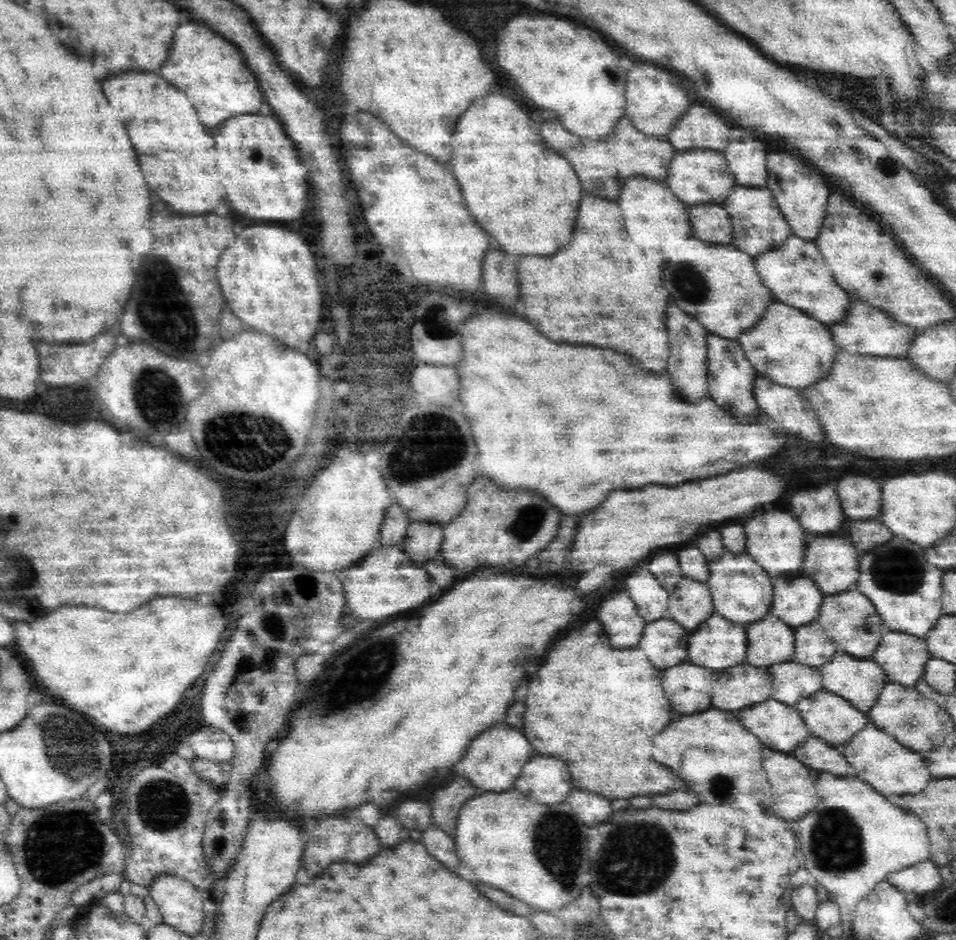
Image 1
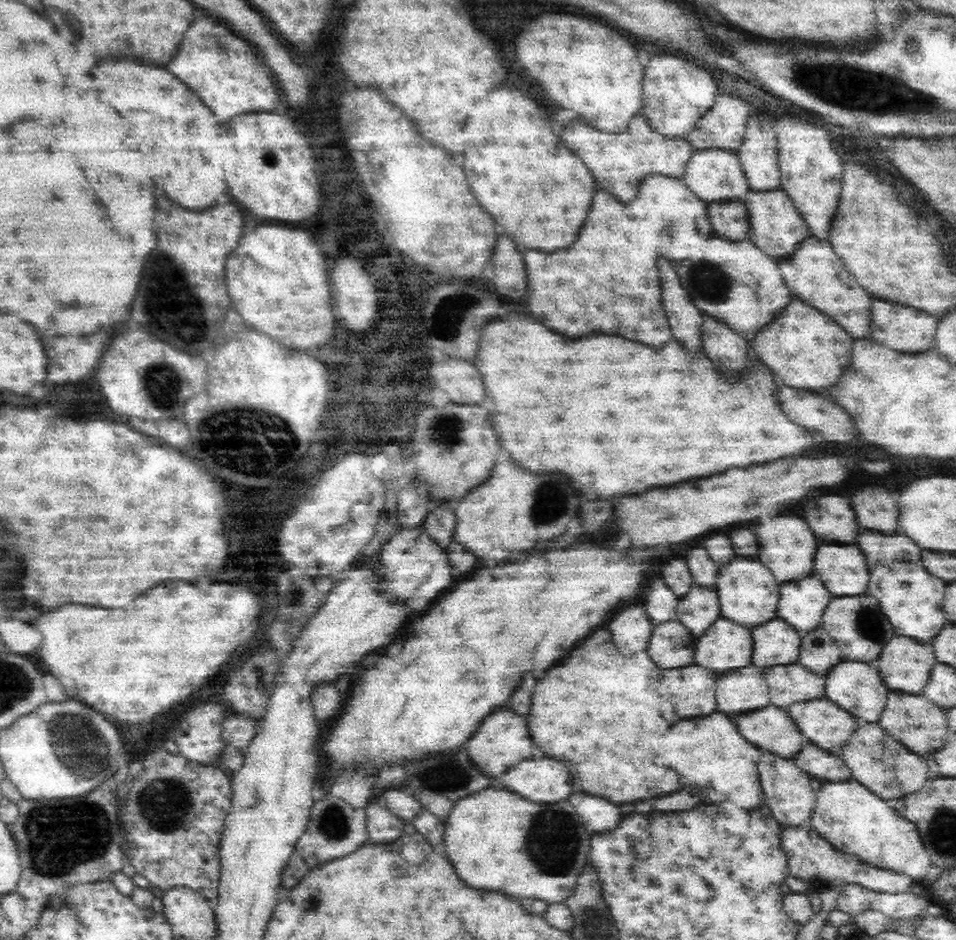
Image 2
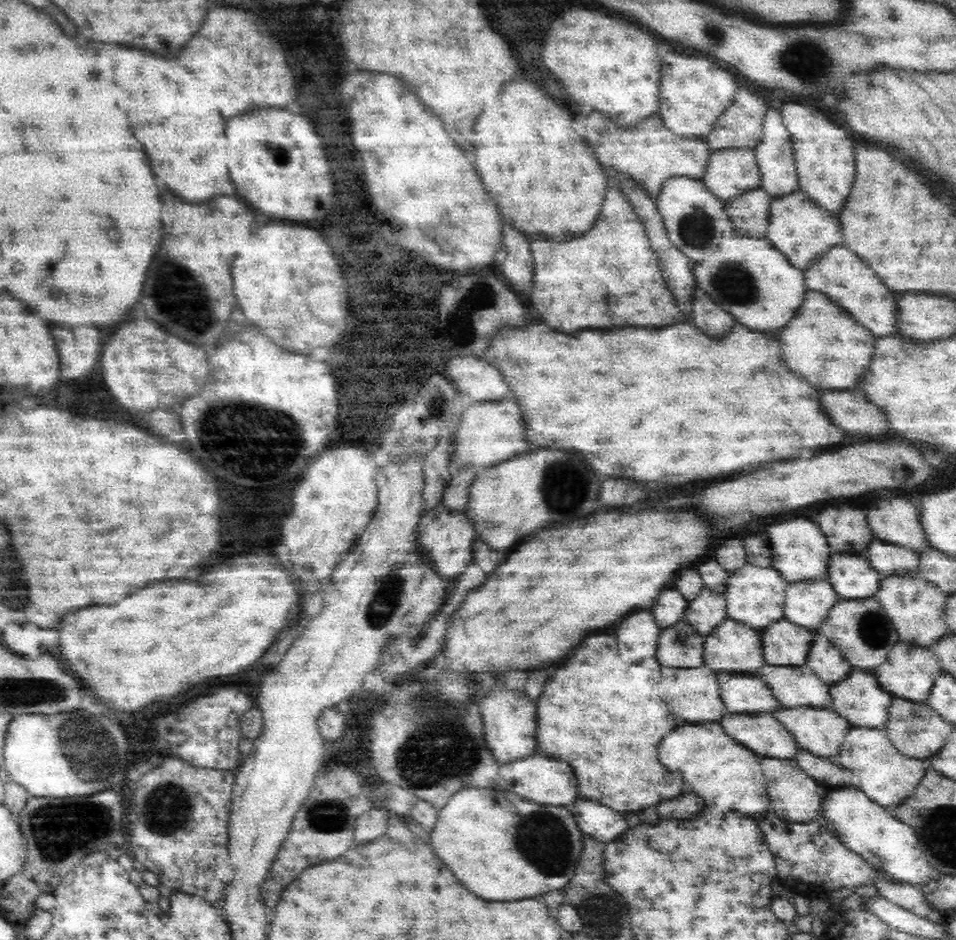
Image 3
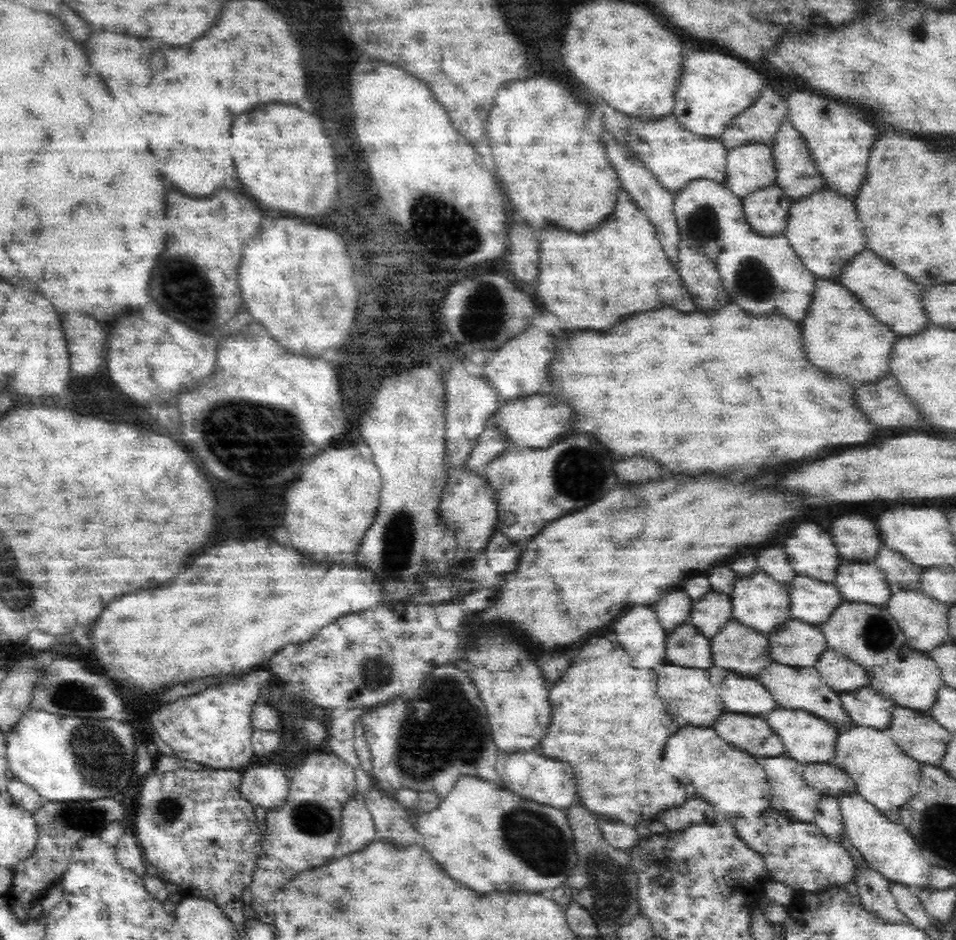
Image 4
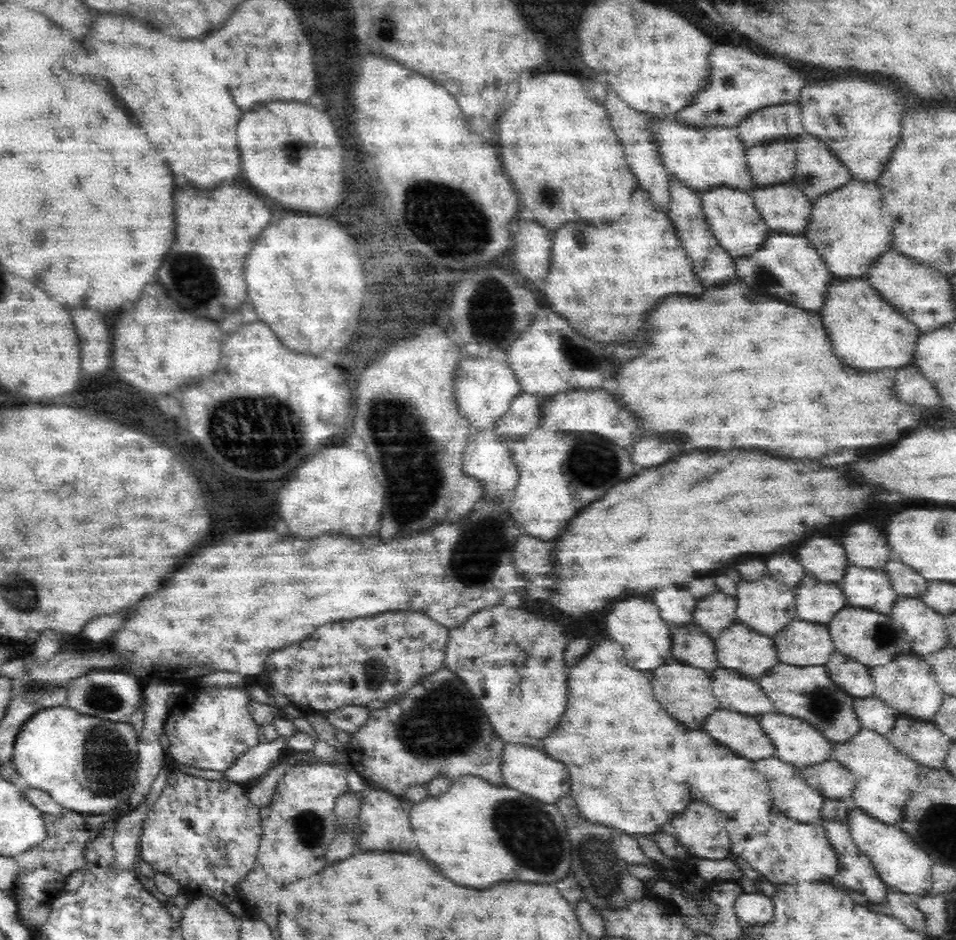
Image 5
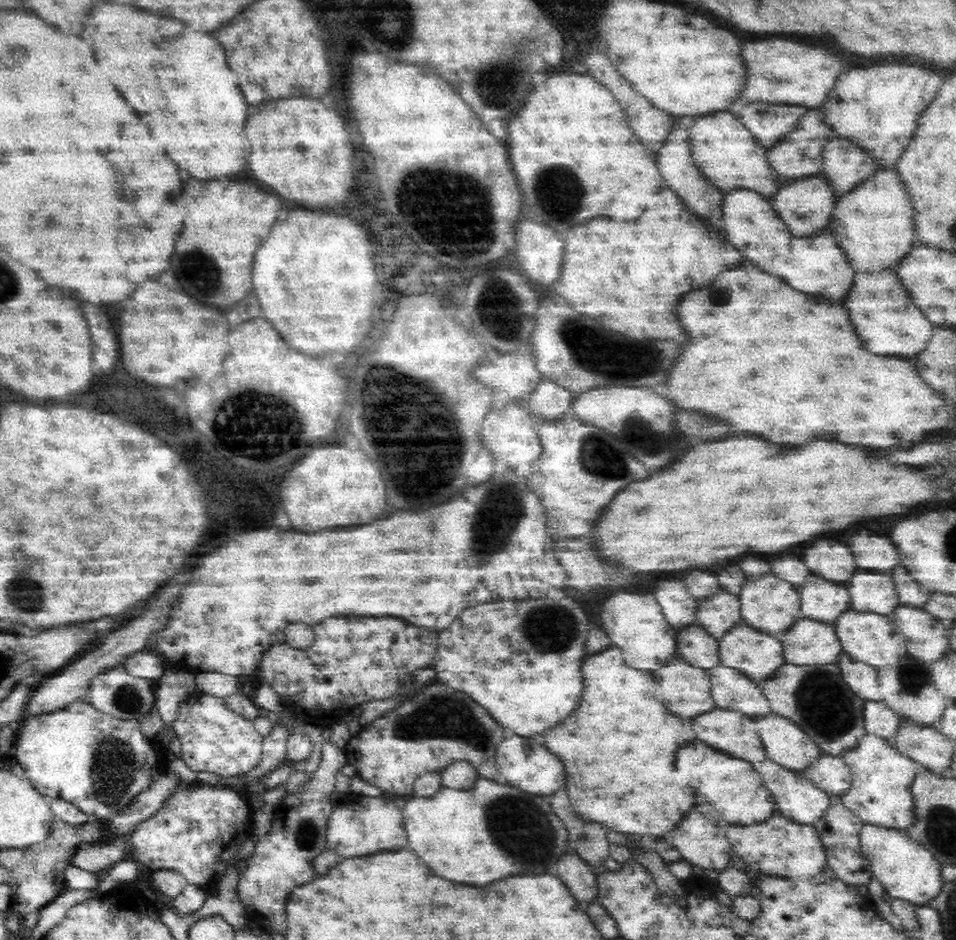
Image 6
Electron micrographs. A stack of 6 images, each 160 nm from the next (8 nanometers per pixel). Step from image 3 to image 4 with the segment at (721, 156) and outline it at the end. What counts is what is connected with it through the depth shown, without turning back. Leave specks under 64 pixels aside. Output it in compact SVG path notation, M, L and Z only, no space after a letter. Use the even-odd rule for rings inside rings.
M752 143L729 150L729 190L744 198L778 181L778 164L773 144Z

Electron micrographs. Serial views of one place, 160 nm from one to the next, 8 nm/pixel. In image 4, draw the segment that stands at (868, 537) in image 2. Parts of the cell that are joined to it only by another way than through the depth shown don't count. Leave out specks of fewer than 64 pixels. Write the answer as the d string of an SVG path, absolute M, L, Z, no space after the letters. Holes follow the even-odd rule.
M881 548L876 560L876 565L886 573L893 592L898 588L898 591L920 590L925 569L908 562L902 554L890 548Z

